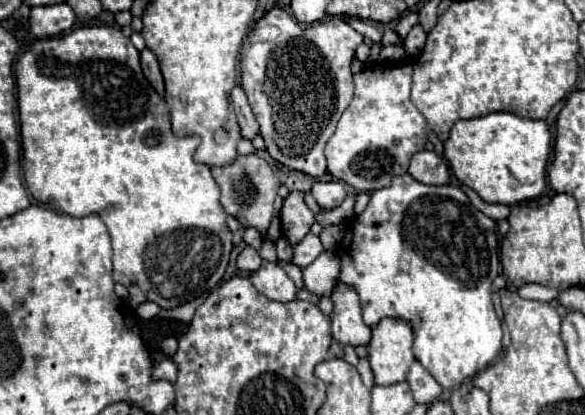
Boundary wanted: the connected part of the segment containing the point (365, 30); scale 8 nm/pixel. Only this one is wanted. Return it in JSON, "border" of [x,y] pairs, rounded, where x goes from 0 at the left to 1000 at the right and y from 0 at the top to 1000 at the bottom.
{"border":[[[614,43],[597,46],[595,58],[622,89],[631,92],[638,101],[650,104],[653,94],[653,80],[650,80],[643,65],[634,60],[624,48]]]}

